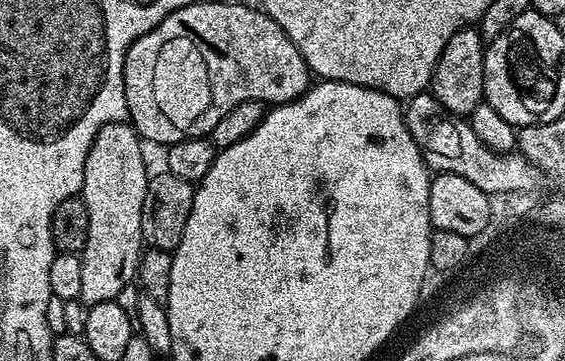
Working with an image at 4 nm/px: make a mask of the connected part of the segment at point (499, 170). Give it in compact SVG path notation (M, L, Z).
M430 93L413 95L407 100L404 120L422 153L424 162L436 173L466 177L489 196L498 193L535 192L542 173L526 156L519 153L492 151L474 133L467 118L451 115Z

